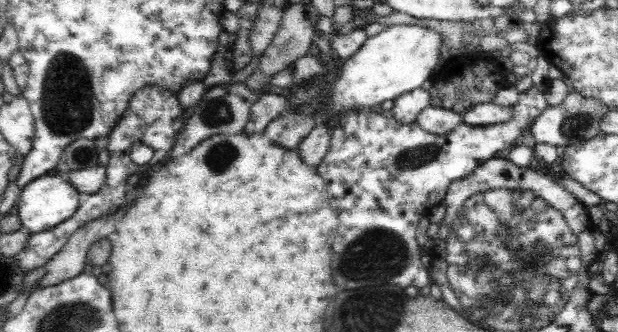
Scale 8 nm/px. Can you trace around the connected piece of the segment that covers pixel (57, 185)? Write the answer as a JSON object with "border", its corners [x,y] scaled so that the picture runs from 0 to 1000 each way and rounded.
{"border":[[[70,527],[52,542],[34,572],[36,587],[28,602],[29,651],[37,690],[58,705],[81,693],[110,663],[128,623],[131,590],[112,545],[100,542],[95,527]]]}

